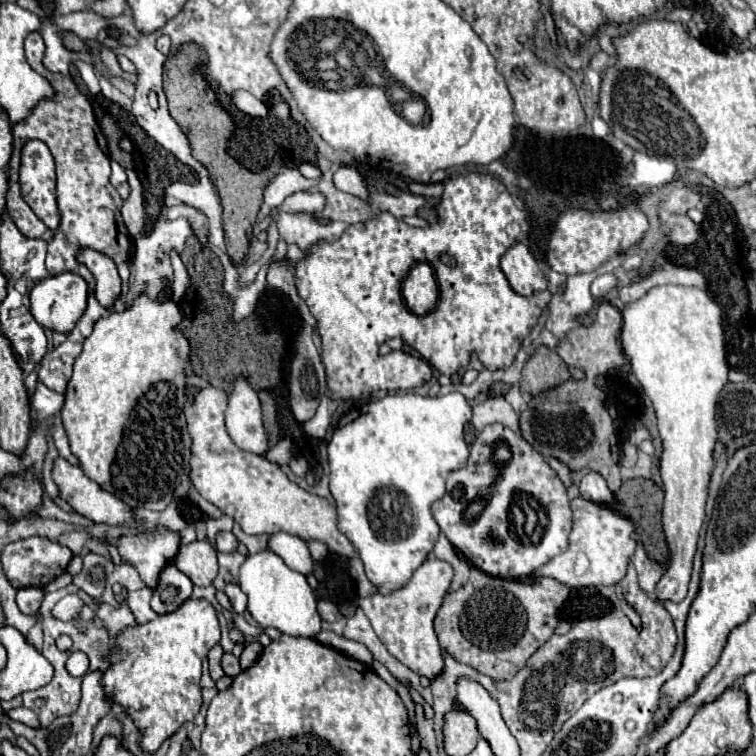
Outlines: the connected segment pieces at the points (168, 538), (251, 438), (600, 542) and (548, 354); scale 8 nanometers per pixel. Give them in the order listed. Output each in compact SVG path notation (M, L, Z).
M169 530L141 532L137 536L121 536L119 552L123 560L135 566L143 582L151 588L157 586L159 572L173 560L179 550L179 534Z
M237 376L225 410L225 424L231 440L253 454L267 452L267 434L261 420L259 394L245 376Z
M581 496L571 502L571 510L573 510L573 530L569 534L567 550L551 558L545 566L541 566L541 570L537 570L537 574L555 578L557 582L569 588L617 584L625 576L627 564L637 548L637 540L633 538L633 534L637 532L635 524L627 516L613 510L611 506L597 504Z
M541 346L525 364L521 378L521 392L537 396L545 390L557 388L569 380L569 370L557 352Z

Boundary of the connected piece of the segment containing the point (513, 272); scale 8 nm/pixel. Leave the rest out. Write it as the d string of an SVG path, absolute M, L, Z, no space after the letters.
M523 242L513 244L501 258L501 270L505 272L511 288L521 296L529 296L539 290L547 290L547 278L531 256Z

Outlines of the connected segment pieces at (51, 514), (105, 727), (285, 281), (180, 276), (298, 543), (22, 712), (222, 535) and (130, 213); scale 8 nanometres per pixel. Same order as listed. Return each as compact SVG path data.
M43 496L43 508L41 508L41 512L37 512L37 514L41 514L43 518L57 518L57 520L65 520L69 514L65 514L63 510L59 510L57 506L55 506L55 502L47 496Z
M115 704L113 710L111 710L111 714L97 724L97 728L95 728L95 732L93 732L93 746L95 746L95 748L97 748L97 742L101 742L101 738L103 738L105 734L115 734L115 732L123 730L123 728L121 728L121 720L119 720L119 716L123 716L123 714L125 714L125 708L123 708L121 704Z
M281 258L281 260L271 262L269 270L267 270L267 282L269 282L269 286L285 292L291 298L291 304L299 310L301 318L307 324L311 324L311 326L317 324L315 316L309 312L309 308L305 306L305 302L297 294L297 286L295 286L295 262L291 262L289 258Z
M169 252L171 258L171 266L175 270L175 286L173 286L173 300L179 302L183 298L183 294L189 288L189 274L185 270L185 264L181 262L181 256L177 252Z
M279 532L269 538L267 546L269 546L269 550L275 550L289 568L293 568L305 576L313 572L313 558L311 558L309 546L303 538L297 538L287 532Z
M13 708L13 710L7 712L7 716L9 716L11 720L23 722L23 724L27 724L27 726L31 726L31 728L41 728L39 716L37 716L33 710L29 710L29 708Z
M219 532L217 534L217 540L215 540L215 546L219 552L235 552L237 548L237 540L231 532Z
M127 170L127 176L129 176L129 184L131 184L131 194L121 208L121 216L123 216L123 222L127 226L129 236L135 236L145 226L145 208L143 208L141 182L139 182L137 174Z

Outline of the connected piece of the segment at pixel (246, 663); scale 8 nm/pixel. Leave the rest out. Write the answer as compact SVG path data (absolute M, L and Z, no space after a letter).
M249 644L249 648L245 648L239 657L239 662L242 670L246 670L249 666L255 664L255 660L259 658L263 646L261 644Z

